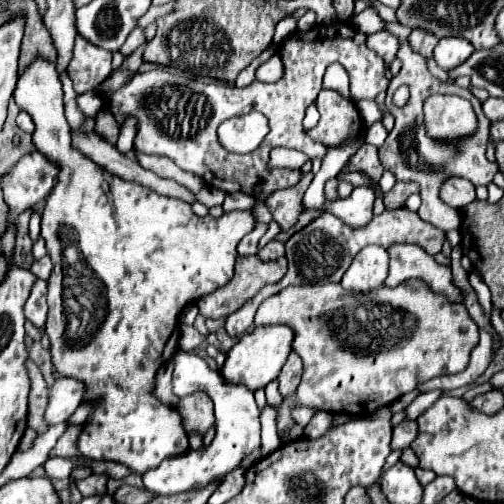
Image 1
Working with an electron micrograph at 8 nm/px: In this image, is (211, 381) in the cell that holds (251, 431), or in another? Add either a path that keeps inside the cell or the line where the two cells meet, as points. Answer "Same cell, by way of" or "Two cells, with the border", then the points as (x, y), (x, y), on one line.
Same cell, by way of (226, 406)

